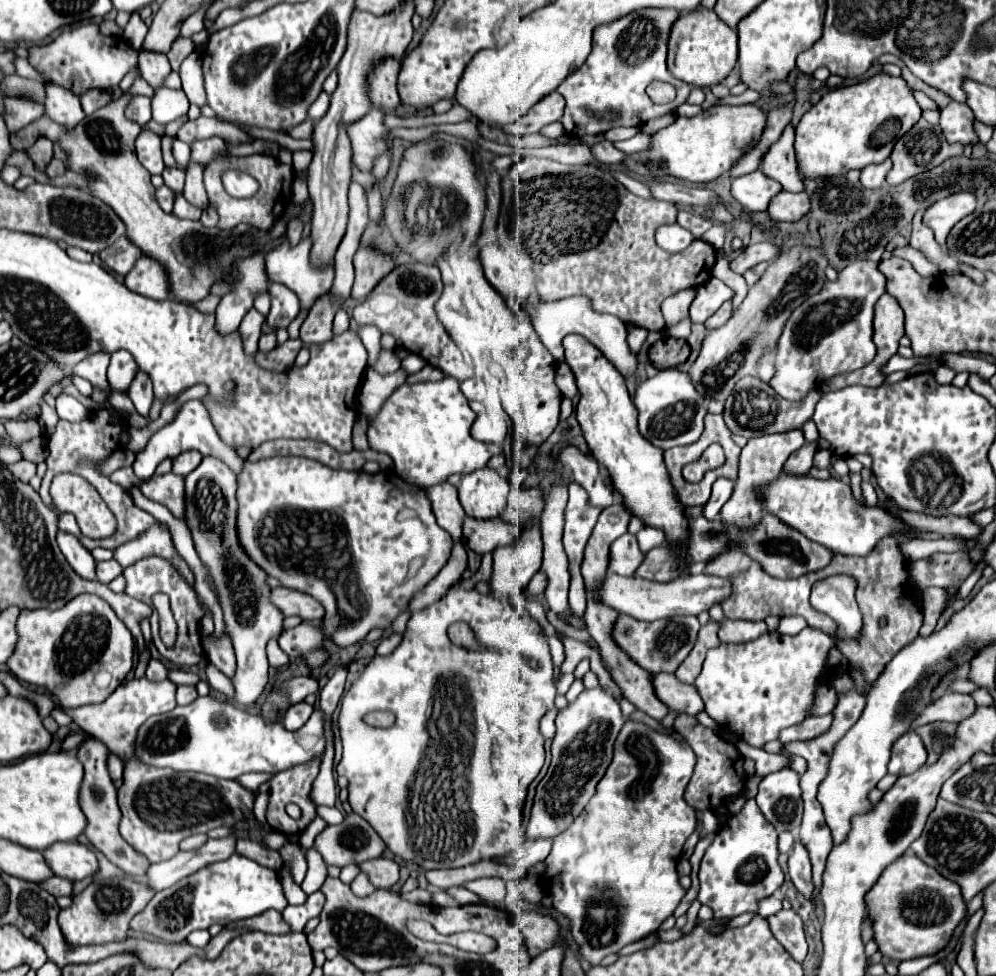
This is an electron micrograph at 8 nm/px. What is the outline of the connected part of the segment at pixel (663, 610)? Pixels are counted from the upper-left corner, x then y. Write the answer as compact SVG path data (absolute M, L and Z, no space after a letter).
M608 572L598 596L602 602L610 604L616 608L620 614L634 616L638 620L660 620L660 618L670 618L678 614L692 614L698 616L702 612L708 612L714 604L722 604L726 596L730 596L732 586L730 580L712 576L712 574L680 574L678 578L670 582L652 582L644 580L640 576L618 576L614 572Z

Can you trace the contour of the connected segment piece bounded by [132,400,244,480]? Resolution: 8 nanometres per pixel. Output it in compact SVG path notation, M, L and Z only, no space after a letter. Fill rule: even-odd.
M190 400L190 402L186 402L186 404L178 410L176 418L174 418L170 424L166 424L164 428L160 428L160 430L150 438L150 442L146 444L146 448L136 454L136 462L134 462L134 466L132 466L136 478L140 478L140 480L150 478L150 476L154 474L156 466L158 466L164 458L174 458L174 456L178 456L178 454L182 454L182 452L186 452L186 450L198 450L202 456L218 456L218 460L222 460L234 474L240 474L242 468L244 468L244 460L238 456L238 452L236 452L234 448L230 448L228 444L224 444L224 442L218 438L214 426L212 426L212 422L210 422L210 416L208 416L208 412L206 412L206 408L204 408L204 404L202 404L200 400Z

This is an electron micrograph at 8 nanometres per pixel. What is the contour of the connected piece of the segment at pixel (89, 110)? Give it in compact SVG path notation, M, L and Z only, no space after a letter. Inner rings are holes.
M86 90L82 96L80 96L80 102L82 102L82 108L86 114L94 114L96 110L104 108L108 102L110 102L110 94L106 90Z

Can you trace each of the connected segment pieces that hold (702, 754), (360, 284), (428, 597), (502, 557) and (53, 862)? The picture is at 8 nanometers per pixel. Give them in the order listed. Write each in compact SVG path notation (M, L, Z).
M680 714L676 718L674 730L686 738L686 742L690 744L690 748L694 750L694 754L698 758L692 780L686 788L686 800L696 812L700 812L702 808L714 810L716 806L726 804L730 798L744 792L744 784L746 784L746 772L742 768L744 756L738 752L738 748L734 744L726 742L722 736L714 734L712 728L702 726L694 716L688 716L688 714Z
M362 246L354 256L354 268L356 268L356 280L352 286L352 298L364 300L370 290L394 268L394 256L372 248Z
M454 542L454 550L452 550L452 556L450 556L448 564L440 570L440 574L430 584L426 584L426 588L422 592L418 592L418 596L414 596L410 600L408 612L423 610L428 604L436 602L456 580L460 580L464 568L466 568L464 544L462 542Z
M530 524L522 532L522 544L500 546L494 550L494 574L490 586L496 598L520 594L542 564L542 530Z
M80 842L52 844L44 852L44 858L56 876L62 876L62 878L68 878L74 882L94 876L94 872L98 872L96 854Z

